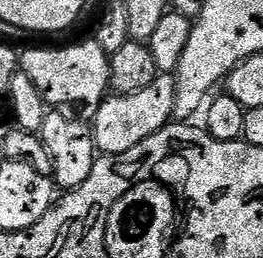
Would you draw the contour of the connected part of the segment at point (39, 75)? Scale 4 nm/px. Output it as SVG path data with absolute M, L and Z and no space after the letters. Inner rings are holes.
M94 40L75 42L72 46L39 46L21 54L22 73L29 76L33 88L37 88L44 103L51 108L98 106L109 94L110 67L109 55Z

